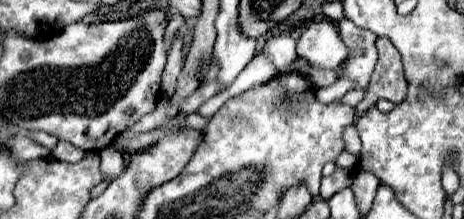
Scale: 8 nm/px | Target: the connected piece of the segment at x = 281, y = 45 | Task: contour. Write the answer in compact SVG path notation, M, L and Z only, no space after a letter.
M277 36L277 38L269 38L265 42L265 48L263 48L263 54L275 64L277 68L277 74L285 74L289 72L289 66L293 64L293 60L297 58L297 52L295 52L295 38L291 36Z

